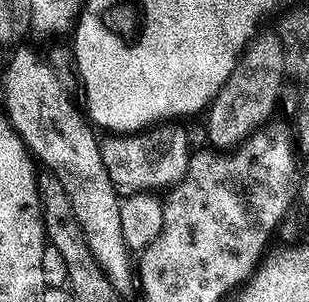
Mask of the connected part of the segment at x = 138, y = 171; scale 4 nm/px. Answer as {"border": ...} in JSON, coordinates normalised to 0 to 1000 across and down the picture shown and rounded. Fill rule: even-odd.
{"border":[[[579,427],[515,434],[502,447],[515,467],[456,467],[450,454],[372,454],[330,470],[340,553],[353,593],[388,656],[440,639],[498,642],[508,626],[550,629],[592,596],[618,550],[621,497],[605,497],[605,454]]]}

